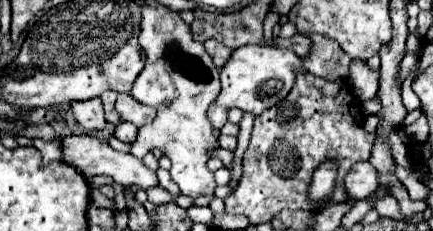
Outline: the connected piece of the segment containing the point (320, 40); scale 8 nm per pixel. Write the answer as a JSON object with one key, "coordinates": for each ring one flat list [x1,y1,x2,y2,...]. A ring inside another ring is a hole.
{"coordinates":[[306,35,310,39,310,51,302,57,302,65,308,73,316,77,324,77,328,81,346,79,350,57,340,49,338,41,332,41,324,35]]}

